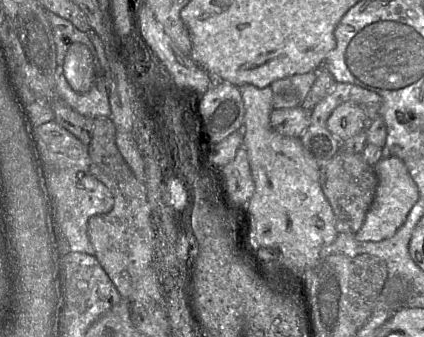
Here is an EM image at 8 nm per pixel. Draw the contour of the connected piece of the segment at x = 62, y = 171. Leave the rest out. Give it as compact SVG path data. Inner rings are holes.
M28 86L17 88L20 105L28 112L35 128L35 149L47 193L55 210L56 227L67 240L71 251L95 254L89 239L88 220L94 215L109 212L114 204L110 190L90 173L90 158L83 143L54 121L54 112L44 98L37 98Z

